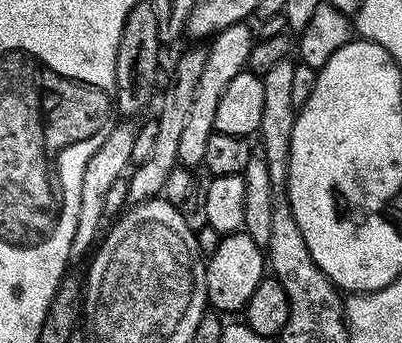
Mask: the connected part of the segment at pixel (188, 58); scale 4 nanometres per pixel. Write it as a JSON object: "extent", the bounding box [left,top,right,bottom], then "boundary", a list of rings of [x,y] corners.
{"extent":[127,45,207,204],"boundary":[[[192,45],[192,48],[177,61],[176,68],[172,71],[172,80],[164,91],[164,100],[160,103],[160,115],[155,116],[158,138],[154,141],[154,150],[148,160],[142,161],[142,165],[132,167],[127,176],[129,204],[145,203],[148,199],[157,198],[163,192],[171,171],[178,167],[178,144],[182,138],[182,128],[186,126],[186,121],[190,121],[190,108],[194,106],[194,93],[198,90],[198,81],[202,78],[207,56],[207,50],[203,46]]]}

